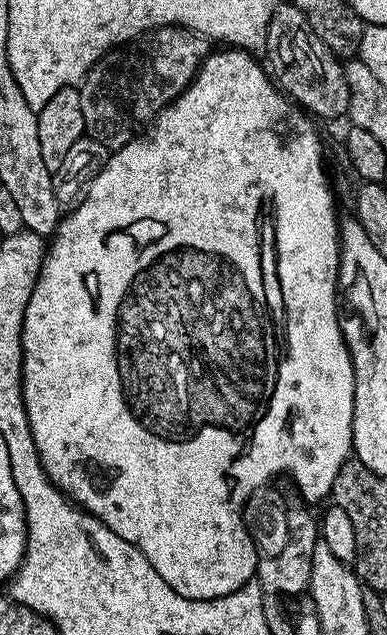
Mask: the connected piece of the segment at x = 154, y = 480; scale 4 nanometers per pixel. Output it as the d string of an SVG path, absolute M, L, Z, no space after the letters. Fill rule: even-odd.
M222 47L222 48L219 48L219 49L222 49L222 50L220 50L220 51L219 51L219 53L217 53L217 51L214 51L214 52L211 52L211 53L210 53L210 54L209 54L209 55L208 55L208 56L206 56L206 58L205 58L205 59L204 59L204 60L202 60L202 66L200 66L200 67L199 67L199 69L198 69L198 74L196 74L196 76L195 76L195 77L194 77L194 82L192 82L192 83L191 83L191 85L189 85L189 87L187 87L187 88L186 88L186 90L185 90L185 91L183 91L183 93L182 93L182 94L181 94L181 95L179 95L179 97L177 97L177 99L176 99L176 100L175 100L175 101L174 101L174 102L173 102L173 103L171 103L171 105L167 105L167 106L166 106L166 108L165 108L165 109L162 109L162 110L161 110L161 111L160 111L160 115L159 115L159 116L158 116L158 118L157 118L157 119L156 119L156 120L155 120L155 121L151 121L151 122L150 122L150 124L149 124L149 125L147 125L147 126L146 126L146 128L145 128L145 130L144 130L144 131L143 131L143 132L141 132L141 133L139 133L139 134L138 134L138 136L137 136L137 137L133 137L133 139L131 139L131 141L130 141L130 142L128 142L128 143L127 143L127 145L125 145L125 146L124 146L124 147L120 147L120 148L119 148L119 149L115 149L115 150L113 150L113 152L111 152L111 153L110 153L110 154L109 154L109 156L107 156L107 159L106 159L106 162L105 162L105 163L104 163L104 167L103 167L103 168L102 168L102 170L101 170L101 171L100 171L100 175L96 175L96 179L92 179L92 183L91 183L91 184L90 184L90 186L89 186L89 187L88 187L88 191L87 191L87 192L86 192L86 194L85 194L85 195L84 195L84 199L83 199L83 200L82 200L82 202L81 202L81 203L80 203L80 207L76 207L76 208L75 208L75 209L72 209L72 210L69 210L69 212L67 212L67 213L66 213L66 214L65 214L65 216L63 216L63 217L62 217L62 218L61 218L61 220L59 220L59 223L58 223L58 229L57 229L57 230L56 230L56 231L55 231L55 233L53 233L53 235L52 235L52 240L51 240L51 241L50 241L50 242L49 242L49 245L48 245L48 248L47 248L47 251L46 251L46 257L45 257L45 258L44 258L44 259L43 259L43 260L42 260L42 270L41 270L41 271L40 271L40 275L39 275L39 276L38 276L38 278L37 278L37 279L36 279L36 287L35 287L35 288L34 288L34 290L33 290L33 291L32 291L32 295L31 295L31 296L30 296L30 298L29 298L29 299L28 299L28 307L27 307L27 308L26 308L26 310L25 310L25 311L24 311L24 323L23 323L23 324L22 324L22 398L23 398L23 399L24 399L24 407L25 407L25 408L26 408L26 414L27 414L27 415L28 415L28 423L29 423L29 424L30 424L30 426L31 426L31 427L32 427L32 439L33 439L33 440L34 440L34 442L35 442L35 443L36 443L36 451L37 451L37 452L38 452L38 454L39 454L39 455L40 455L40 463L41 463L41 464L42 464L42 466L43 466L43 467L44 467L44 471L45 471L45 472L46 472L46 477L47 477L47 478L48 478L48 480L50 480L50 482L51 482L51 483L52 483L52 484L54 484L54 486L56 486L56 487L57 487L57 489L60 489L60 490L62 490L62 492L63 492L63 493L65 493L65 494L67 494L67 495L68 495L68 496L69 496L69 498L70 498L70 500L71 500L71 501L73 501L73 502L74 502L74 504L75 504L75 505L77 505L77 506L79 506L79 507L81 507L81 508L83 508L83 509L85 509L85 510L86 510L86 512L87 512L87 513L90 513L90 514L92 514L92 516L93 516L93 517L95 517L95 518L96 518L96 519L100 519L100 523L104 523L104 524L105 524L105 525L106 525L106 526L107 526L107 527L108 527L108 528L110 528L110 529L111 529L111 530L112 530L112 531L116 531L116 535L120 535L120 539L124 539L124 540L125 540L125 541L127 541L127 542L128 542L128 543L132 543L132 544L133 544L133 545L135 545L135 546L136 546L136 548L137 548L137 549L138 549L138 550L139 550L139 551L141 551L141 552L142 552L142 554L143 554L143 555L145 555L145 557L146 557L146 558L147 558L147 559L148 559L148 563L152 563L152 567L156 567L156 571L160 571L160 579L164 579L164 583L168 583L168 587L172 587L172 591L176 591L176 592L177 592L177 593L179 593L179 594L180 594L180 595L184 595L184 596L185 596L185 597L187 597L187 598L188 598L188 599L192 599L192 600L193 600L193 601L214 601L214 600L215 600L215 599L217 599L217 598L218 598L218 597L223 597L223 596L224 596L224 595L228 595L228 594L229 594L229 593L234 593L234 592L236 592L236 590L238 590L238 589L239 589L239 588L240 588L240 587L244 587L244 586L245 586L245 585L246 585L246 584L248 584L248 582L249 582L249 581L253 581L253 580L255 580L255 577L256 577L256 574L257 574L257 571L258 571L258 558L259 558L259 556L260 556L260 550L258 550L258 548L259 548L259 546L258 546L258 545L257 545L257 544L256 544L256 541L246 541L246 533L242 533L242 525L238 525L238 505L242 505L242 497L246 497L246 493L252 493L252 491L253 491L253 489L254 489L254 488L256 488L256 487L260 487L260 488L261 488L261 489L263 489L263 490L265 490L265 489L266 489L266 488L267 488L267 486L269 486L269 485L268 485L268 483L269 483L269 481L270 481L270 480L272 480L272 479L273 479L273 477L274 477L274 476L276 476L276 475L277 475L277 473L291 473L291 475L292 475L292 476L294 476L294 477L295 477L295 479L296 479L296 480L298 480L298 481L302 481L302 486L300 486L300 492L301 492L301 495L302 495L302 499L303 499L303 502L306 502L306 503L309 503L309 501L322 501L322 500L324 500L324 499L325 499L325 497L326 497L326 500L327 500L327 498L329 498L329 497L330 497L330 496L331 496L331 492L330 492L330 488L331 488L331 487L332 487L332 483L333 483L333 482L334 482L334 480L335 480L335 479L336 479L336 475L337 475L337 474L338 474L338 472L339 472L339 471L340 471L340 467L341 467L341 466L342 466L342 465L343 465L343 464L344 464L344 462L345 462L345 461L347 461L347 460L348 460L348 458L349 458L349 457L350 457L350 456L351 456L351 453L352 453L352 450L353 450L353 448L354 448L354 440L353 440L353 439L352 439L352 415L353 415L353 414L354 414L354 368L353 368L353 367L352 367L352 359L351 359L351 358L350 358L350 352L349 352L349 351L348 351L348 347L347 347L347 346L346 346L346 340L345 340L345 339L344 339L344 335L343 335L343 334L342 334L342 322L341 322L341 320L340 320L340 294L339 294L339 292L338 292L338 227L339 227L339 224L340 224L340 212L339 212L339 213L338 213L338 209L337 209L337 207L336 207L336 206L334 206L334 193L333 193L333 191L332 191L332 190L330 190L330 181L329 181L329 179L328 179L328 178L326 178L326 165L325 165L325 163L324 163L324 162L322 162L322 141L321 141L321 139L320 139L320 138L318 138L318 129L317 129L317 127L316 127L316 126L314 126L314 125L317 125L317 124L315 124L315 122L314 122L314 121L313 121L313 120L311 120L311 118L310 118L310 117L309 117L309 116L308 116L308 114L307 114L307 112L306 112L306 110L305 110L305 109L303 109L303 108L301 108L301 107L299 107L299 106L298 106L298 105L297 105L297 104L295 104L295 102L293 102L293 101L291 101L291 100L290 100L290 98L289 98L289 97L287 97L287 96L286 96L286 94L285 94L285 93L283 93L283 92L282 92L282 90L281 90L281 89L279 89L279 88L278 88L278 86L277 86L277 84L275 84L275 82L274 82L274 81L273 81L273 80L272 80L272 77L271 77L271 74L270 74L270 73L269 73L269 72L267 72L267 70L266 70L266 69L265 69L265 68L264 68L264 65L263 65L263 62L262 62L262 61L261 61L261 60L259 60L259 58L258 58L258 57L257 57L257 56L255 56L255 54L253 54L253 53L251 53L251 52L249 52L249 51L247 51L247 50L245 50L245 49L235 49L235 48L233 48L233 47Z

